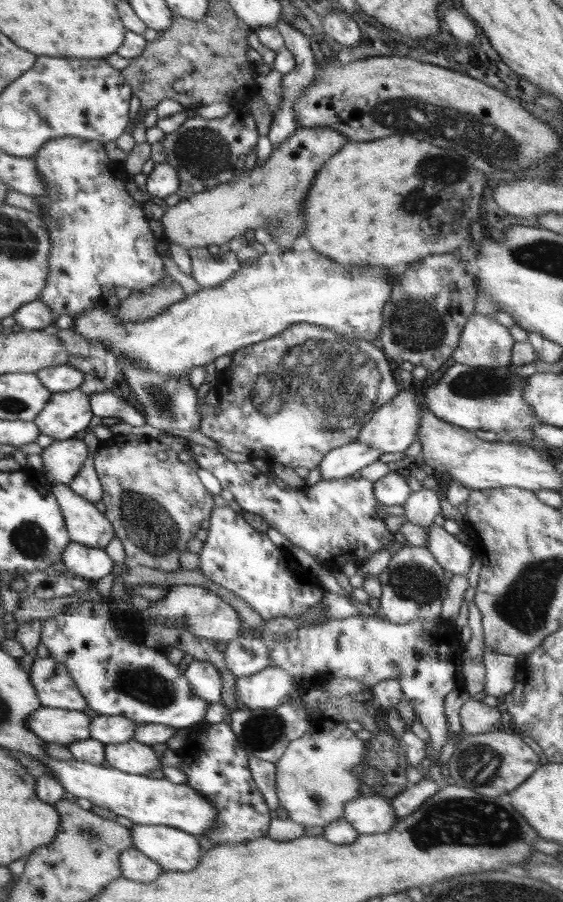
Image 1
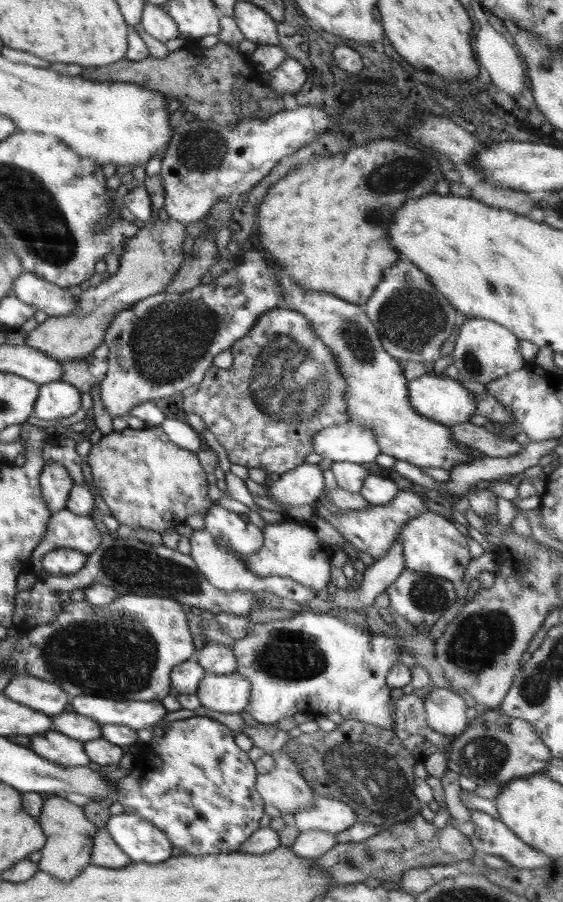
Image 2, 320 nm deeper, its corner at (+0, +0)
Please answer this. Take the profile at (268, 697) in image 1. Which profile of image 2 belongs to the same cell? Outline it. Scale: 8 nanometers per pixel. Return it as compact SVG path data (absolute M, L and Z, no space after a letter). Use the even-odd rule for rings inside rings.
M207 671L195 694L204 708L240 713L248 706L250 691L250 681L237 671L223 675Z

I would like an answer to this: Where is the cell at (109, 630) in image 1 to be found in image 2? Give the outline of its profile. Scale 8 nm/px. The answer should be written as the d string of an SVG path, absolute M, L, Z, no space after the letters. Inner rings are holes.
M81 694L73 697L71 703L78 714L90 717L103 726L123 725L132 728L134 731L153 726L168 713L165 702L160 699L156 701L115 701L101 696Z

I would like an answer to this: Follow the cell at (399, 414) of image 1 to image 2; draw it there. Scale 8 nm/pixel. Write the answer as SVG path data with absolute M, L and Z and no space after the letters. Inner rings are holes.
M352 421L319 430L314 437L314 453L333 462L351 462L360 465L376 461L376 457L382 454L373 430Z

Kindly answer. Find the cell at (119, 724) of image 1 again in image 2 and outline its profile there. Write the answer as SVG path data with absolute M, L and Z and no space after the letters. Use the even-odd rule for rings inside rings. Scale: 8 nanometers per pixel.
M62 712L52 716L55 731L69 735L79 741L91 741L101 737L104 726L92 718L73 712Z

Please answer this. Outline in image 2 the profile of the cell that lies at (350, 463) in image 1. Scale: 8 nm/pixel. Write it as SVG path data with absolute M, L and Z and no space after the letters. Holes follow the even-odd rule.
M304 462L265 485L267 497L281 507L288 508L311 505L317 501L325 488L324 483L325 473L320 466Z

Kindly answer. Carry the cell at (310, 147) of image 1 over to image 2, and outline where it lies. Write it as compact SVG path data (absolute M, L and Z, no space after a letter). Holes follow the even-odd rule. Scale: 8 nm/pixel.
M158 218L146 222L146 226L138 230L138 235L128 242L125 252L119 257L118 270L97 286L90 286L83 291L79 296L80 305L73 313L66 316L52 315L39 324L28 333L26 345L45 352L58 362L84 359L94 352L104 342L106 331L118 313L135 302L164 291L180 270L186 260L183 254L184 240L188 236L185 227L171 218L167 221Z

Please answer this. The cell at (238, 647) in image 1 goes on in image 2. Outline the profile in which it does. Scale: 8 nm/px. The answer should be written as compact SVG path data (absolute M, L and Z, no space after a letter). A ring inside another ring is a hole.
M207 642L201 649L196 650L193 658L206 672L223 675L237 670L237 660L230 645Z

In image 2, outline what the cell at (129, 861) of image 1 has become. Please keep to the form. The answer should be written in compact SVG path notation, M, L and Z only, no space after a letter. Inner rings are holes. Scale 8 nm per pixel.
M106 824L104 828L98 828L96 831L92 847L92 864L96 866L120 868L133 862L133 859L113 841L109 830L106 830Z

